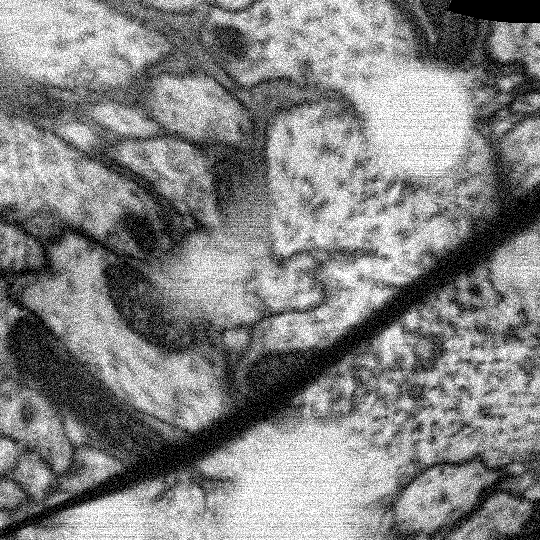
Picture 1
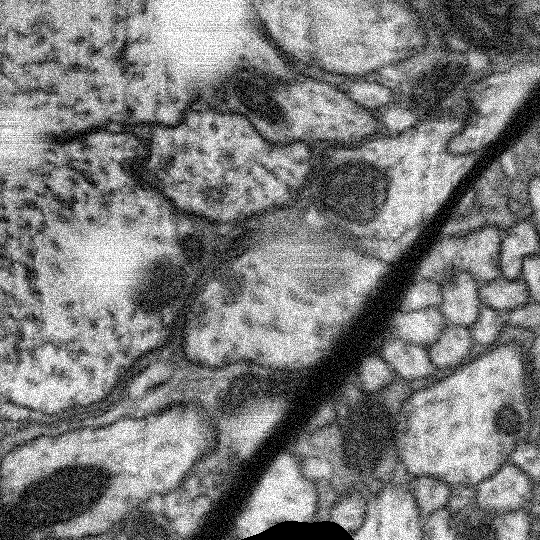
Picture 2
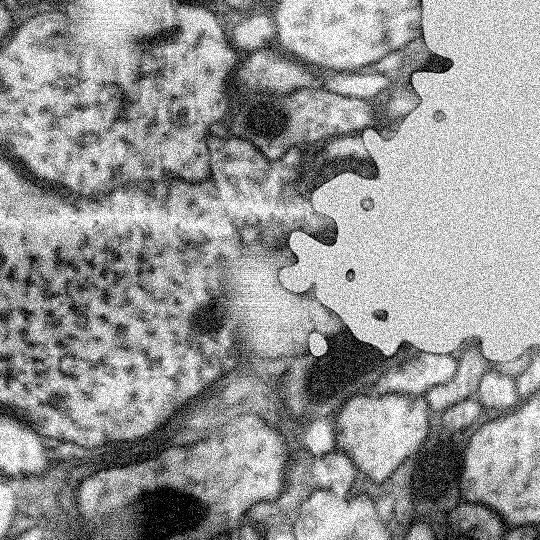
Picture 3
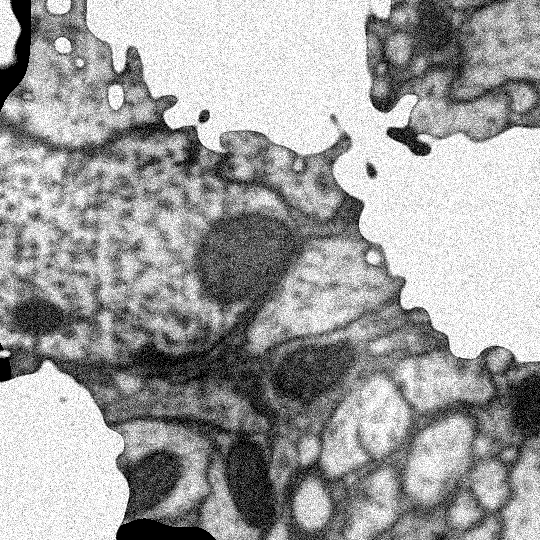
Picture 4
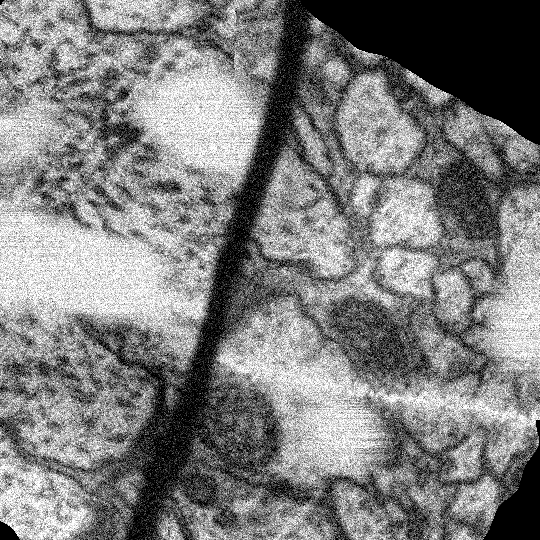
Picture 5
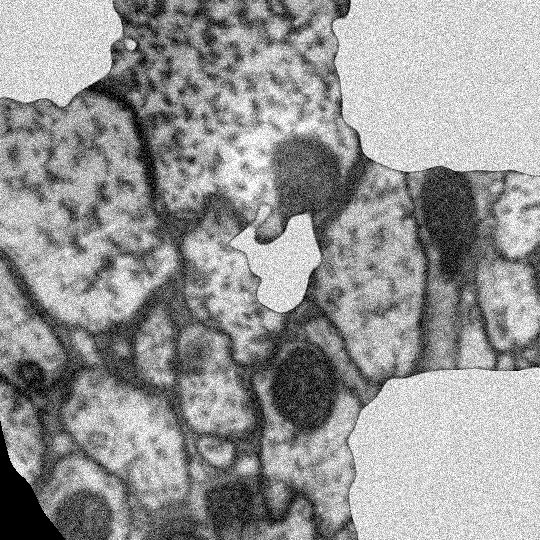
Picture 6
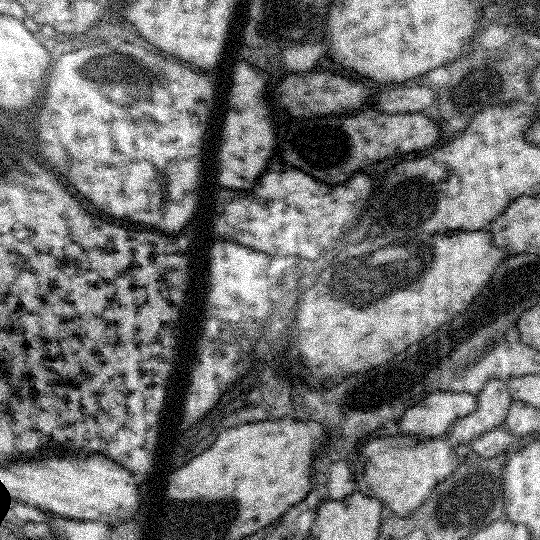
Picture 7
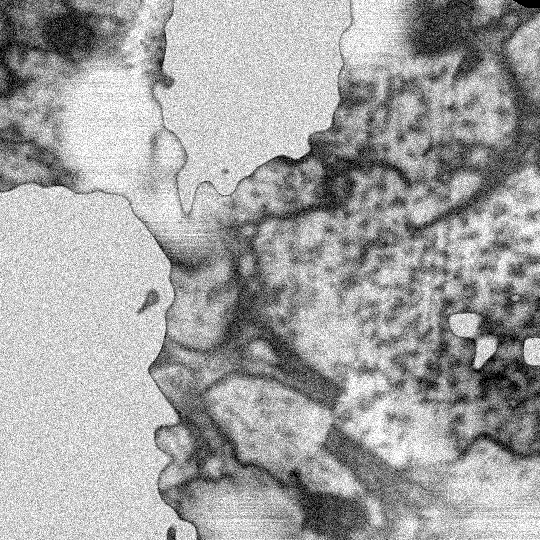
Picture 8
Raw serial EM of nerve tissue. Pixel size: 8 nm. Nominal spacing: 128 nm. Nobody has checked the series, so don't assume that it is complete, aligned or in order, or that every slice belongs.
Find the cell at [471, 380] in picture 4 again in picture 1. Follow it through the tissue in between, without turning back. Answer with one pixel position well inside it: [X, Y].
[181, 520]

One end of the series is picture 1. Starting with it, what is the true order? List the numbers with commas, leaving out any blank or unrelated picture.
1, 5, 8, 7, 3, 2, 6, 4

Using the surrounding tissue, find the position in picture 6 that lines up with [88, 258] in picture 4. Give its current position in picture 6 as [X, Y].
[226, 52]

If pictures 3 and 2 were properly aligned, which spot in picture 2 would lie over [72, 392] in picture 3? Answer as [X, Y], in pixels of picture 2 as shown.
[53, 352]

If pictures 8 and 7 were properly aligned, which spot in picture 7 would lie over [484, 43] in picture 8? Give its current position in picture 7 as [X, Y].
[81, 57]

